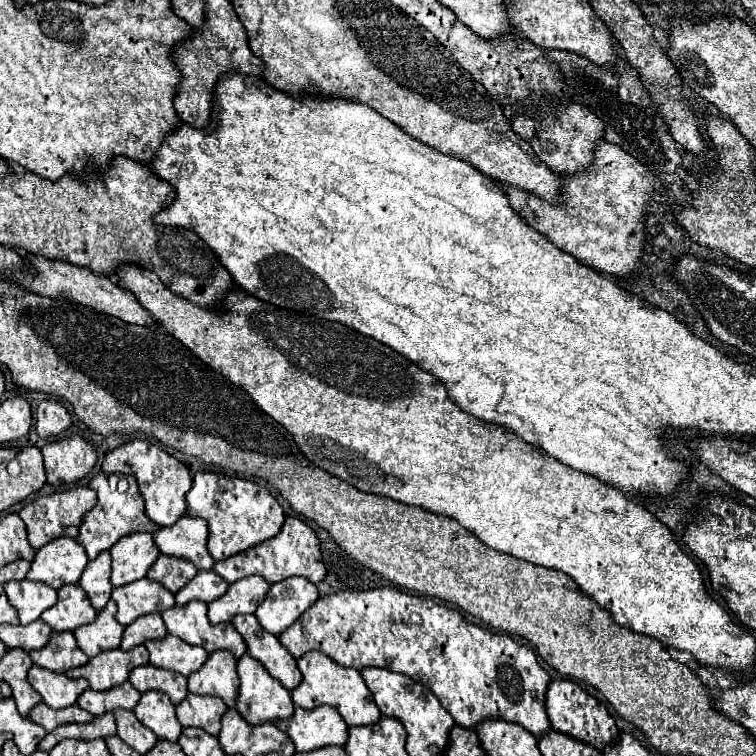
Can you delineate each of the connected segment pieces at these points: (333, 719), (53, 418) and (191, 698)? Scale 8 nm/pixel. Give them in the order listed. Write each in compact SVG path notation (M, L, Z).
M295 706L291 718L279 718L277 726L293 740L297 752L309 752L321 746L343 746L347 740L347 724L335 708L319 706L303 710Z
M43 400L37 406L37 434L41 438L49 438L49 436L57 436L59 432L67 430L71 426L71 416L67 412L67 408L57 402L57 400Z
M187 694L185 700L181 700L175 706L175 710L177 710L177 720L181 722L181 726L197 726L209 732L211 736L217 736L221 728L219 724L221 716L225 714L227 706L217 696Z

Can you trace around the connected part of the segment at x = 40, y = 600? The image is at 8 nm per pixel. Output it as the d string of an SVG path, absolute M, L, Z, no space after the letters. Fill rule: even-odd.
M9 580L5 584L5 594L11 606L19 612L21 624L29 624L37 620L43 610L51 608L57 602L55 588L47 584L39 584L35 580Z

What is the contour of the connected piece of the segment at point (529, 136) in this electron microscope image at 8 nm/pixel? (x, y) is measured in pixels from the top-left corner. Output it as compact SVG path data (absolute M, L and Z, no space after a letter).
M515 116L513 118L513 132L517 136L521 136L525 142L531 142L535 138L537 126L539 126L539 122L531 116Z

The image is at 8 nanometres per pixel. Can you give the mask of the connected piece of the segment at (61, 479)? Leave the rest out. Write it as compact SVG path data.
M69 438L61 442L51 442L41 448L45 458L45 474L47 482L53 488L61 488L73 484L87 476L97 462L95 448L79 438Z

